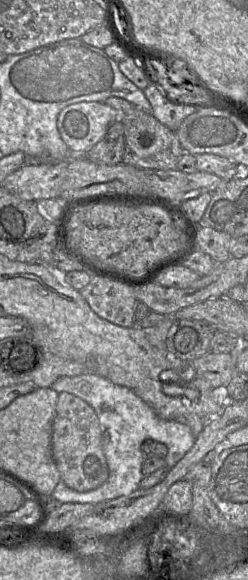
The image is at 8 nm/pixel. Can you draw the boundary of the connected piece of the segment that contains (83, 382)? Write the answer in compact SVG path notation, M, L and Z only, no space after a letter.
M83 374L62 377L50 388L57 393L73 394L89 404L98 417L102 432L102 447L106 458L109 476L98 488L78 492L69 488L62 480L55 487L52 496L60 503L100 503L126 496L140 487L143 479L142 463L144 453L149 453L151 442L159 442L167 447L166 466L174 467L192 448L195 442L190 428L178 420L164 420L133 391L116 385L96 374Z

